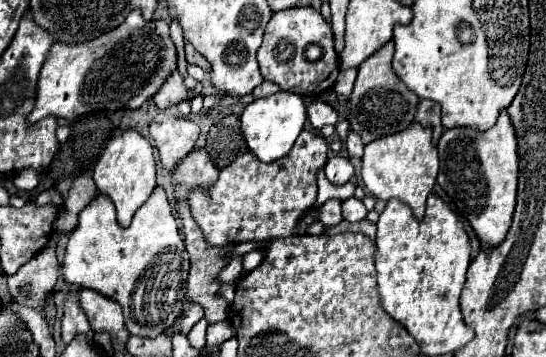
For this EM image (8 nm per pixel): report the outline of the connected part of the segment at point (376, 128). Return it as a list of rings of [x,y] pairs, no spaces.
[[[390,41],[390,45],[384,45],[378,53],[374,53],[374,57],[368,57],[358,67],[358,77],[354,81],[354,89],[348,99],[350,101],[348,123],[352,131],[362,137],[364,143],[370,143],[390,133],[398,133],[414,121],[418,97],[394,75],[390,65],[392,55],[394,55],[394,43]]]

